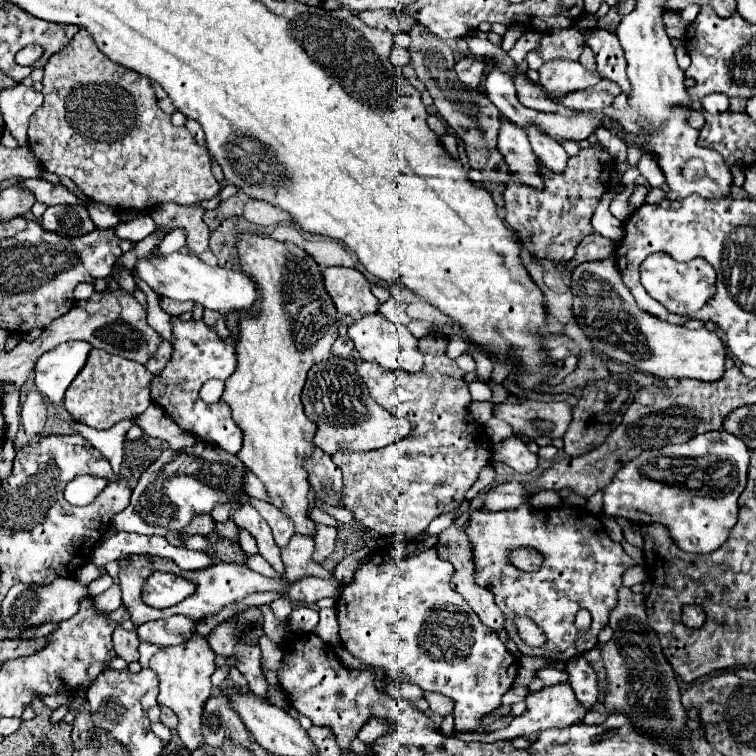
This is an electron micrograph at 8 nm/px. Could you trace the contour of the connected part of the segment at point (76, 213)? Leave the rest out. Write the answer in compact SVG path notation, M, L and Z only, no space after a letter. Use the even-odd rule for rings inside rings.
M57 204L47 208L41 218L41 226L45 230L53 230L61 236L71 236L71 238L83 236L95 228L95 224L87 214L87 208L81 204L75 206Z

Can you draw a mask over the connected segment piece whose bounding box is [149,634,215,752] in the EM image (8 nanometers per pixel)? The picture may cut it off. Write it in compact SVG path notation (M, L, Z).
M193 634L191 640L183 642L181 646L159 648L157 654L153 654L153 658L149 660L149 666L159 676L159 706L171 708L175 712L175 716L179 718L179 724L175 730L189 752L203 748L207 744L201 734L201 716L203 716L205 702L211 698L209 676L215 672L213 658L215 658L215 654L211 652L207 638Z

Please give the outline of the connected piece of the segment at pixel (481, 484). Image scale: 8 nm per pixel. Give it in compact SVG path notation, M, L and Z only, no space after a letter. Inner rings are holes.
M491 463L489 466L486 466L481 470L479 475L479 480L471 487L471 489L467 492L465 499L468 502L472 502L472 500L476 497L478 493L483 491L486 486L491 484L496 476L496 471Z

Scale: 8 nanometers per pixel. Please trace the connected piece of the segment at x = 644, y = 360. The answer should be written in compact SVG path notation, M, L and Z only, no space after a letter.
M613 260L603 262L583 262L579 264L571 274L569 290L573 294L573 314L577 324L581 326L583 334L591 340L593 348L599 352L605 352L609 358L615 358L619 362L631 364L635 368L641 368L643 372L655 374L659 378L693 378L703 382L715 382L721 380L725 374L725 348L719 340L719 336L707 328L699 330L687 330L685 326L673 326L663 324L663 320L655 320L653 316L647 316L647 312L639 312L639 306L635 304L635 298L631 292L627 292L619 268Z

